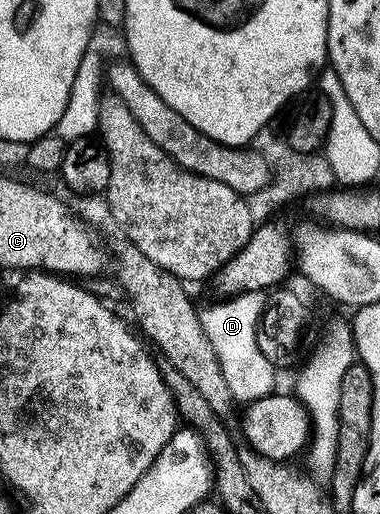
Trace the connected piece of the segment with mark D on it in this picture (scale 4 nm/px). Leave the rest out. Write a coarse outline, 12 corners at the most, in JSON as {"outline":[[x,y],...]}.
{"outline":[[238,293],[200,310],[234,402],[274,392],[259,351],[266,294]]}

